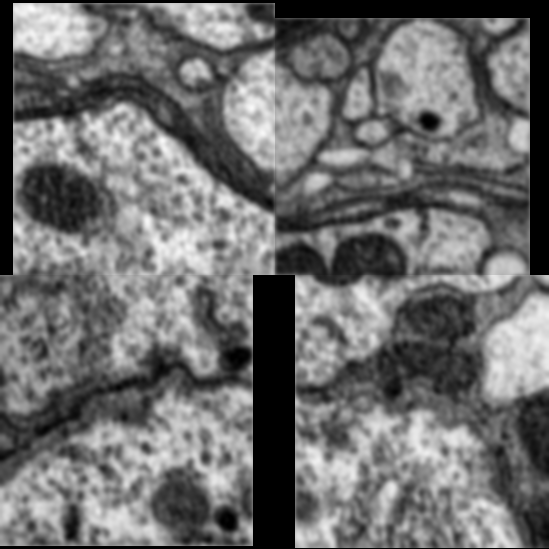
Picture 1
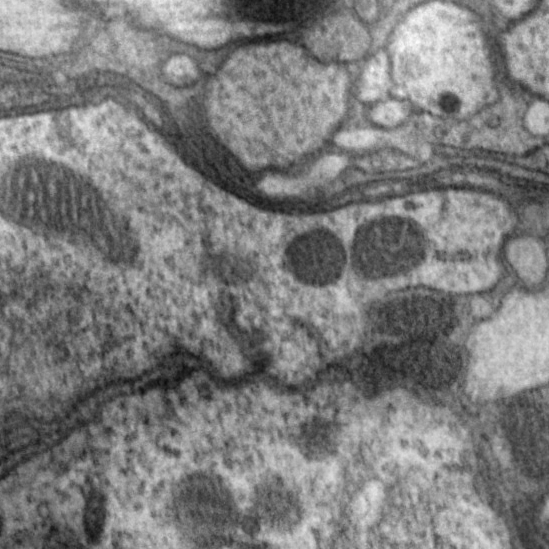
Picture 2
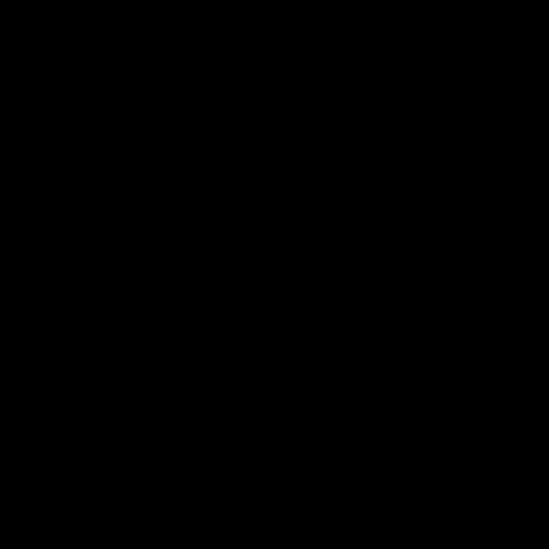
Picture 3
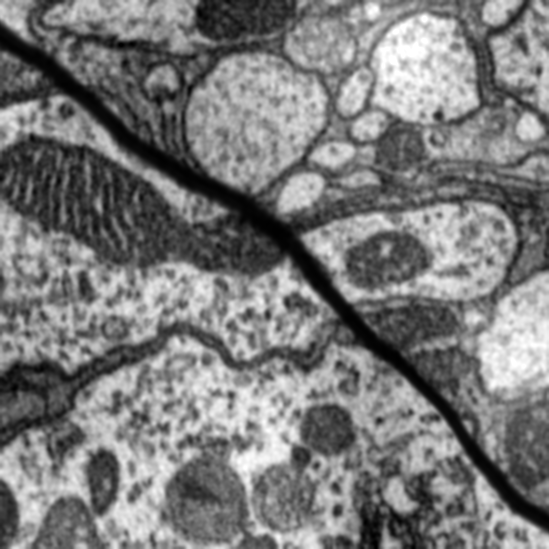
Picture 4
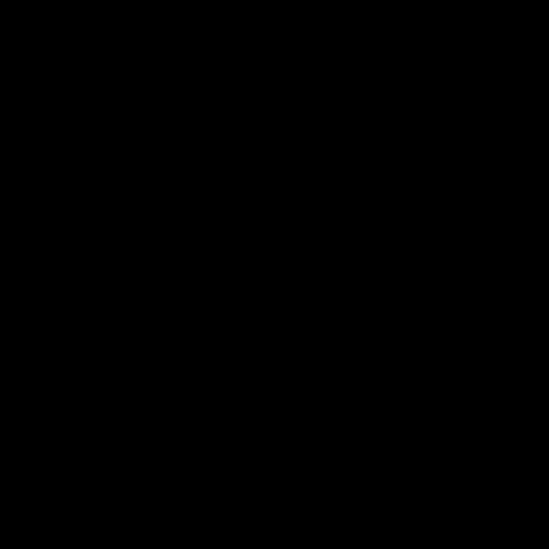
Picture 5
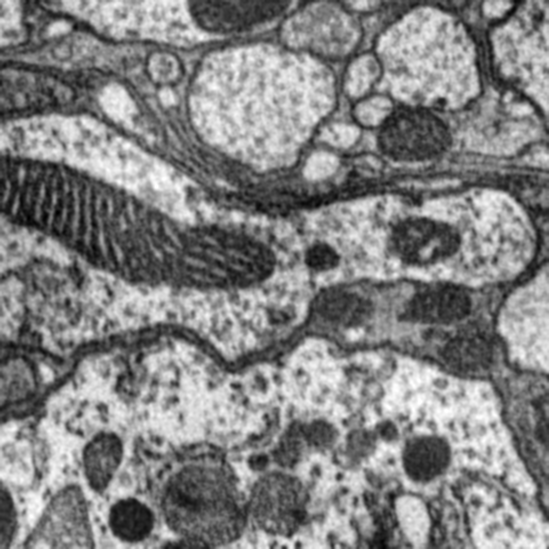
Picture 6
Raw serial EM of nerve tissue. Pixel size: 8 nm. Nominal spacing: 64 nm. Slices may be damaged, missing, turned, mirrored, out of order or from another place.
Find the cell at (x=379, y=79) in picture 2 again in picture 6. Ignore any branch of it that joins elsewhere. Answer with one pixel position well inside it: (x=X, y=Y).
(x=362, y=71)

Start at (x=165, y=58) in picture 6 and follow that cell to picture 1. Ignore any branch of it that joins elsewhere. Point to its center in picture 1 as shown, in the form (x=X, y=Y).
(x=195, y=73)

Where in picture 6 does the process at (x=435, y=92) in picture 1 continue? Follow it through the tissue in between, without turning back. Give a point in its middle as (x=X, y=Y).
(x=430, y=61)

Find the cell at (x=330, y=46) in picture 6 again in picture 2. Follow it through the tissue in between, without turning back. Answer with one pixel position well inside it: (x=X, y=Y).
(x=339, y=36)

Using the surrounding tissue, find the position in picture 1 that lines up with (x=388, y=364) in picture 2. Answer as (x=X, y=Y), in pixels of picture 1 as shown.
(x=408, y=363)

